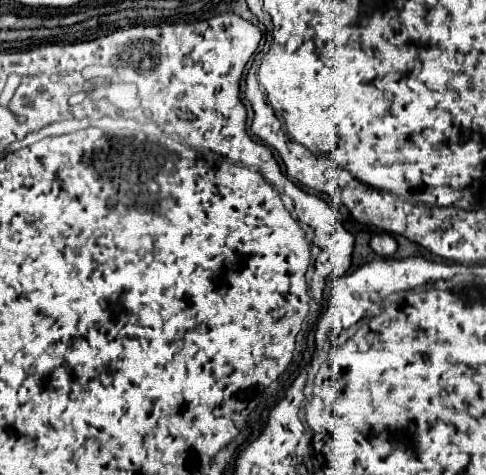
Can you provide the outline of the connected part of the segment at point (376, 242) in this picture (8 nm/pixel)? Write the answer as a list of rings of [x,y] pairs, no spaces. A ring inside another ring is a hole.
[[[381,233],[371,239],[371,249],[381,257],[391,257],[397,251],[397,241],[389,233]]]

